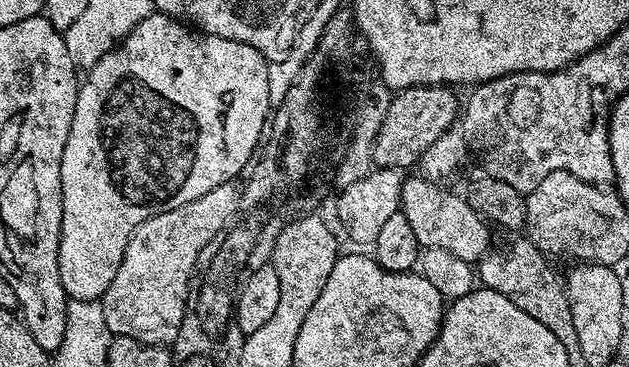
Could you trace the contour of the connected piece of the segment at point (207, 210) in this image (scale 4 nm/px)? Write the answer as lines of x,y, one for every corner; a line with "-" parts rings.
237,181
225,182
216,188
212,188
212,192
204,192
204,196
199,196
196,200
188,200
188,204
180,204
180,208
172,208
172,212
160,212
160,216
152,216
148,220
144,220
144,224
140,224
135,228
128,240
128,248
124,248
124,260
120,260
120,268
116,268
116,276
112,279
112,284
108,284
108,292
104,292
104,296
100,300
104,308
104,324
108,324
111,335
132,336
132,340
140,340
144,344
152,344
153,346
169,347
174,343
180,332
180,324
184,320
186,301
190,295
190,283
193,282
198,269
200,252
204,252
207,244
234,219
241,203
242,186

